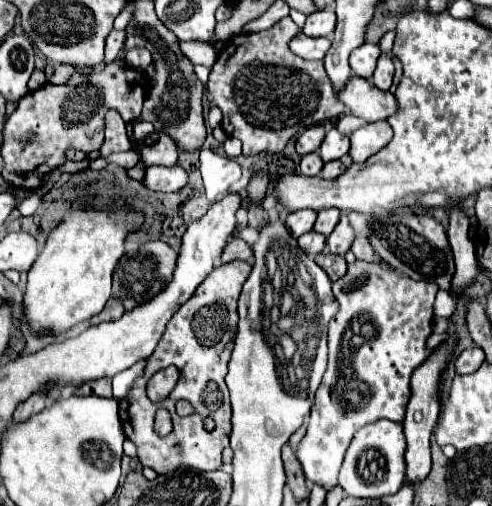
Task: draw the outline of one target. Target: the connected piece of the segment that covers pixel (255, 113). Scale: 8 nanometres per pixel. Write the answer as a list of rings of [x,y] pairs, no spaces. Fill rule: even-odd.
[[[290,16],[278,20],[272,28],[256,32],[256,34],[238,34],[232,36],[230,42],[218,52],[218,58],[212,66],[208,80],[208,100],[216,104],[222,112],[222,130],[228,136],[240,138],[244,144],[244,154],[254,156],[264,150],[282,152],[288,140],[294,134],[304,132],[306,128],[320,124],[324,120],[340,116],[340,102],[336,102],[336,92],[332,90],[332,82],[328,82],[328,74],[322,62],[308,62],[290,52],[288,42],[301,31]]]

